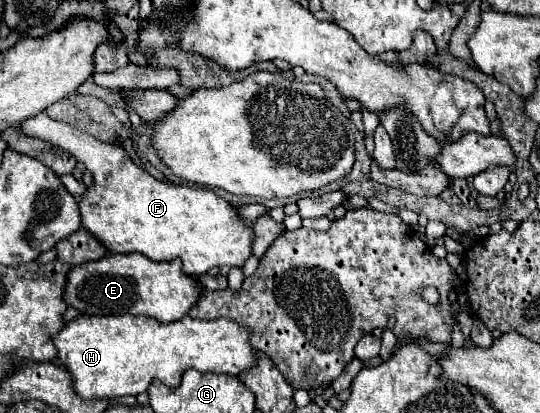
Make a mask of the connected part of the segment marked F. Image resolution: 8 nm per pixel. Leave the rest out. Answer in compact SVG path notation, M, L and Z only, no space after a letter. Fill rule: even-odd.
M45 112L25 120L25 124L19 124L19 126L27 136L49 140L49 142L57 144L61 150L71 152L93 174L95 184L91 188L87 188L83 200L79 202L81 220L83 220L83 228L87 228L89 232L95 232L95 236L99 236L99 240L103 240L103 244L107 246L109 252L115 252L115 254L117 252L141 252L155 262L167 262L173 258L181 258L183 272L189 276L205 274L213 266L243 268L245 260L253 254L253 250L251 250L253 240L255 240L253 226L247 226L243 222L243 218L237 214L237 208L233 208L227 200L219 198L215 192L175 184L169 180L157 180L143 168L139 168L131 160L131 156L125 152L123 146L101 142L95 136L91 136L79 128L67 126L63 122L55 122Z

